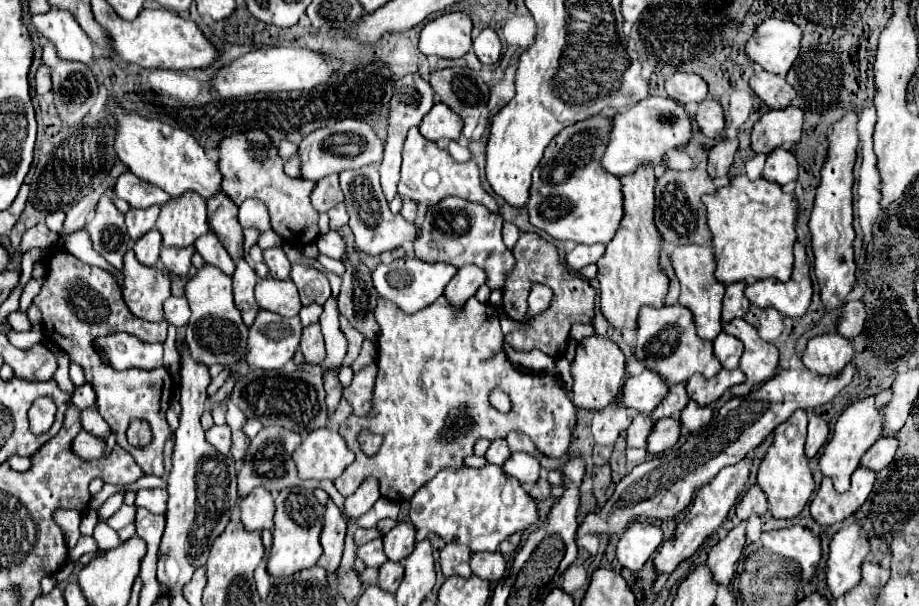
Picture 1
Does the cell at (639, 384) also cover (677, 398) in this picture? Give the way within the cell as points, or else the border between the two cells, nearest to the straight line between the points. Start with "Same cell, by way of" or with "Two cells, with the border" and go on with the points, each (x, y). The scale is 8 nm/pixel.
Two cells, with the border (650, 415), (651, 412), (654, 411), (654, 409), (656, 409), (656, 407), (660, 404), (660, 401), (664, 399), (664, 397), (667, 395), (669, 386)

